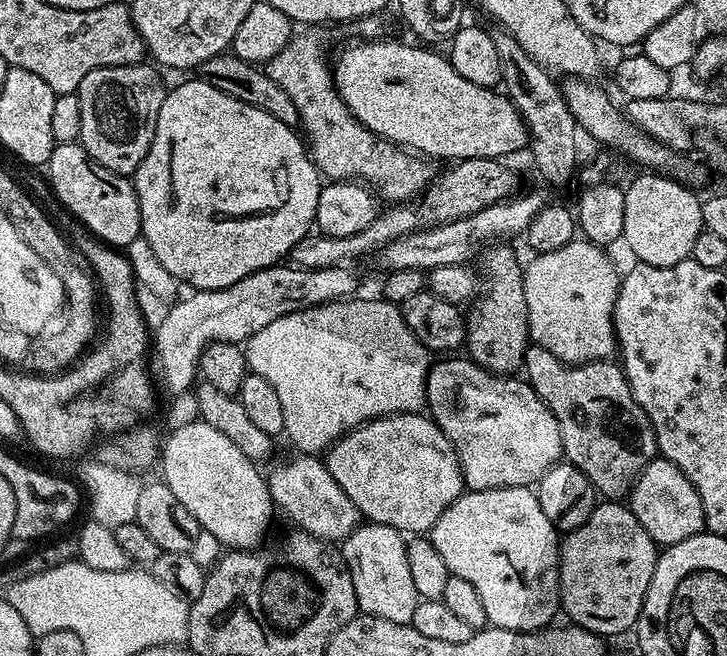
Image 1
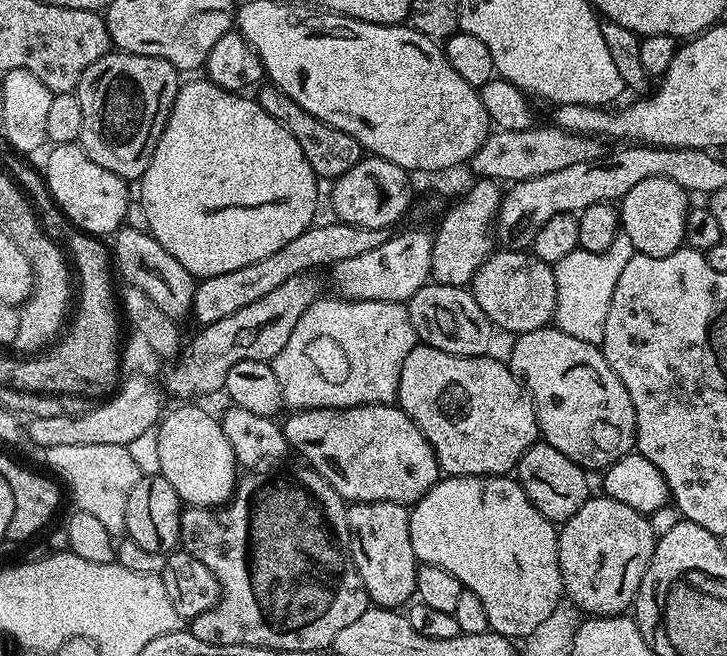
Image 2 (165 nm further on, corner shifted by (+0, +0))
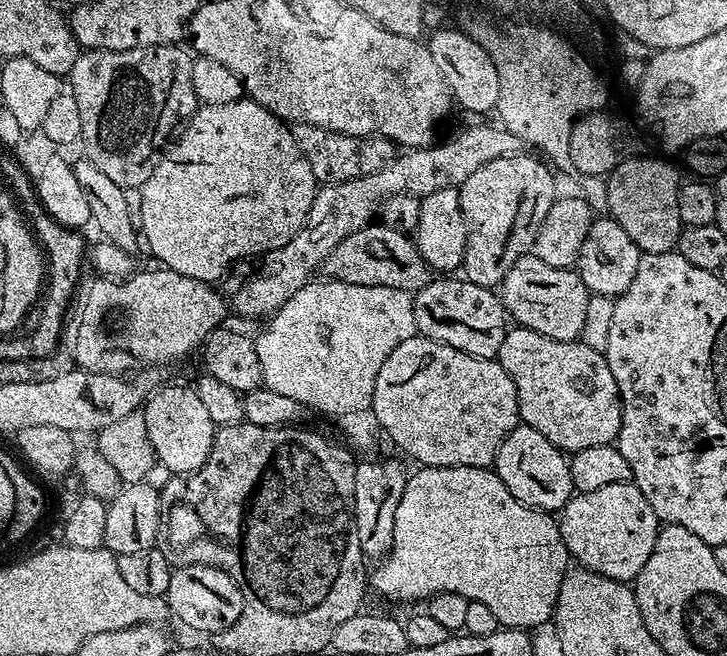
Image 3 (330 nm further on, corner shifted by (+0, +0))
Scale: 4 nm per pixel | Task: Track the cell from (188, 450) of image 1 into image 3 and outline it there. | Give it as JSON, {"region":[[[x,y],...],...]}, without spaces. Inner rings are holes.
{"region":[[[191,387],[164,388],[154,393],[149,400],[147,397],[142,411],[155,459],[161,465],[164,463],[169,473],[196,472],[204,465],[212,449],[218,425],[210,418],[206,406],[202,406],[202,398],[198,398],[195,390]]]}

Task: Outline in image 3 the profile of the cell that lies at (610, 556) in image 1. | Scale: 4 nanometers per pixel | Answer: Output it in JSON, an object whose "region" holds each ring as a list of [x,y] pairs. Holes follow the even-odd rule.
{"region":[[[632,482],[573,495],[568,505],[560,509],[558,523],[568,555],[579,567],[621,582],[635,581],[642,566],[646,566],[662,527],[650,502]]]}

